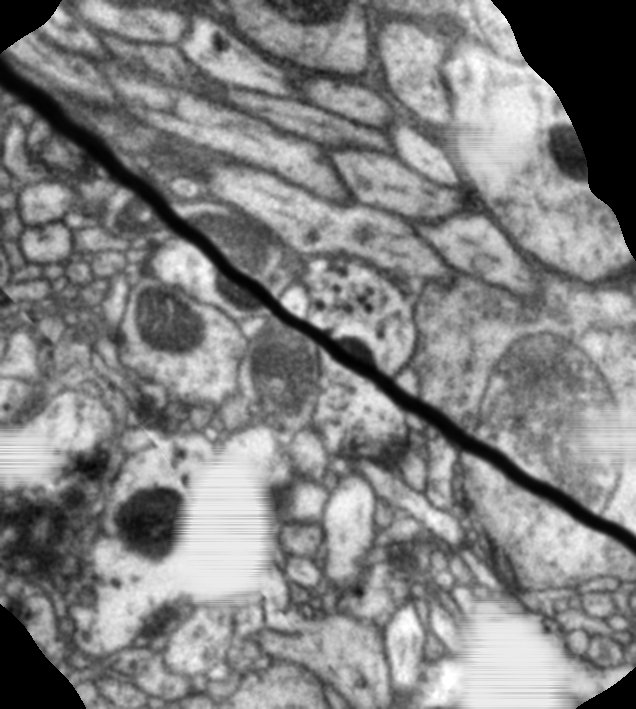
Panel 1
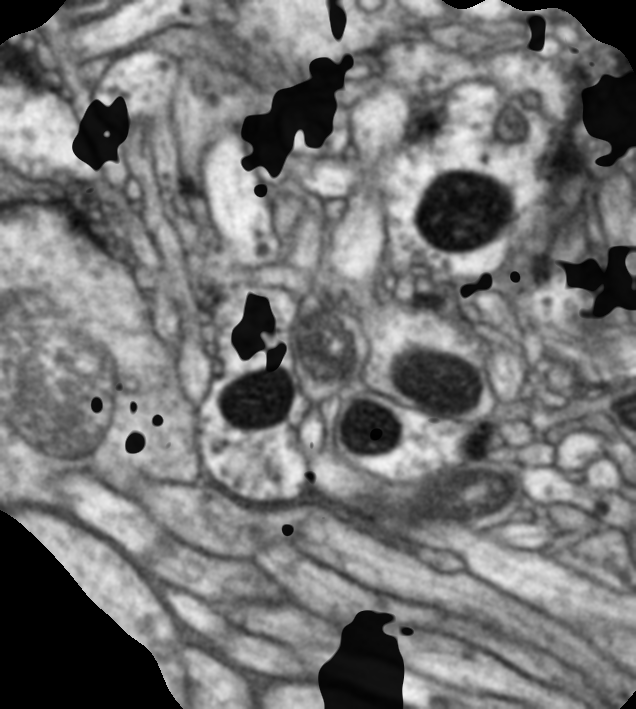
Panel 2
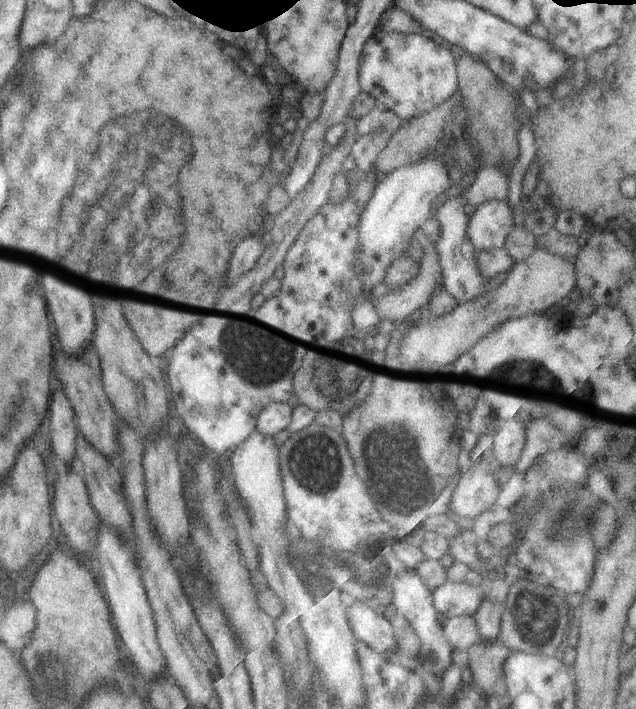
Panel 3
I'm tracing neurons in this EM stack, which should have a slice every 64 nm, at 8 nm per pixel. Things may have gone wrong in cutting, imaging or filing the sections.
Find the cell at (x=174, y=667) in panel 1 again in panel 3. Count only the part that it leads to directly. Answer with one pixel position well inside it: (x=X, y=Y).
(x=541, y=282)

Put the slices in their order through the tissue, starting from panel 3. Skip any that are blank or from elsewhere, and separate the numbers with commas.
3, 2, 1

